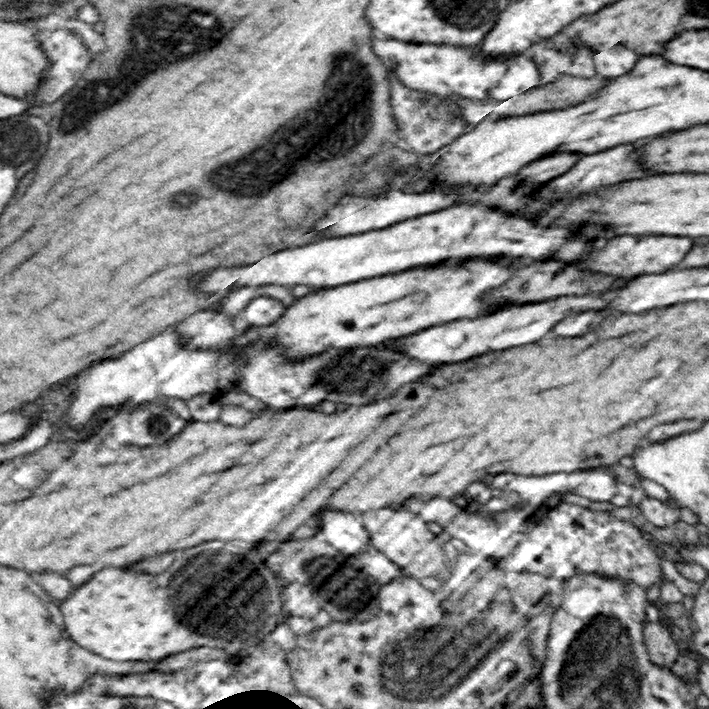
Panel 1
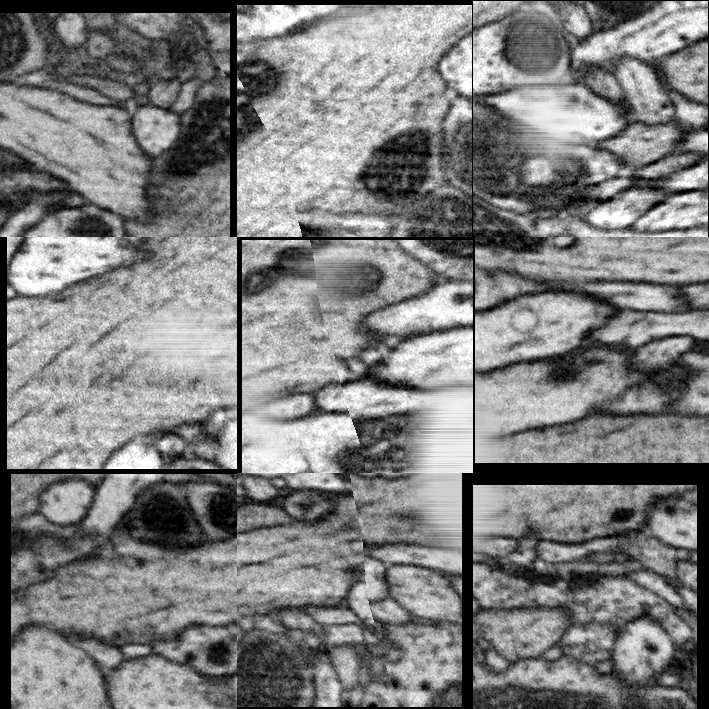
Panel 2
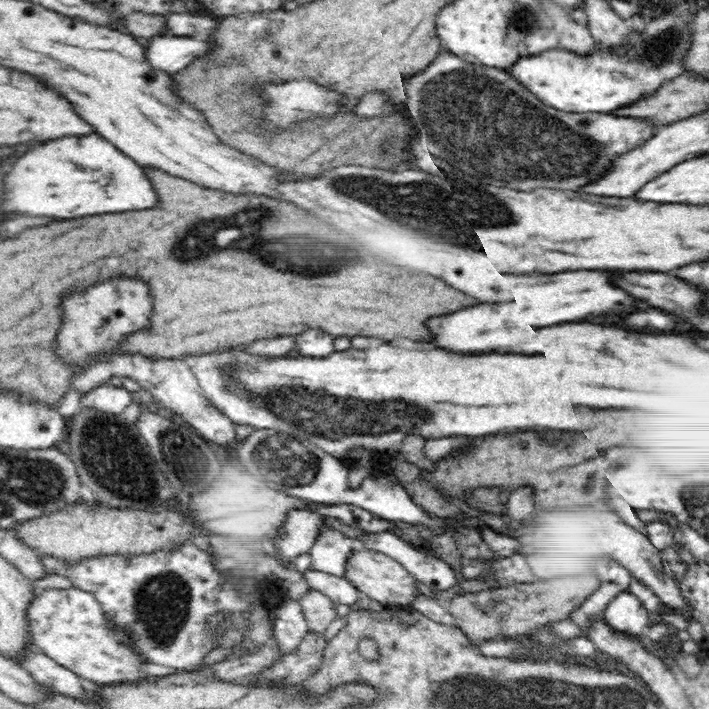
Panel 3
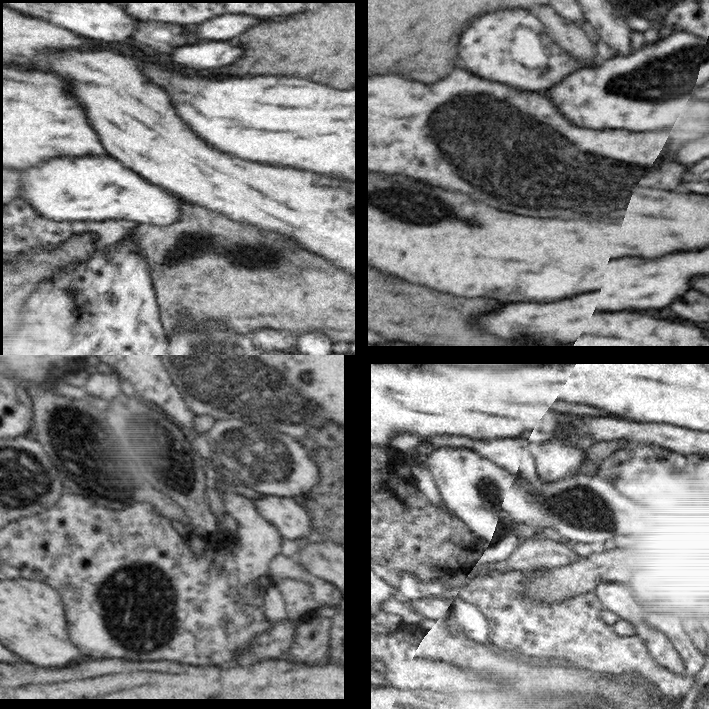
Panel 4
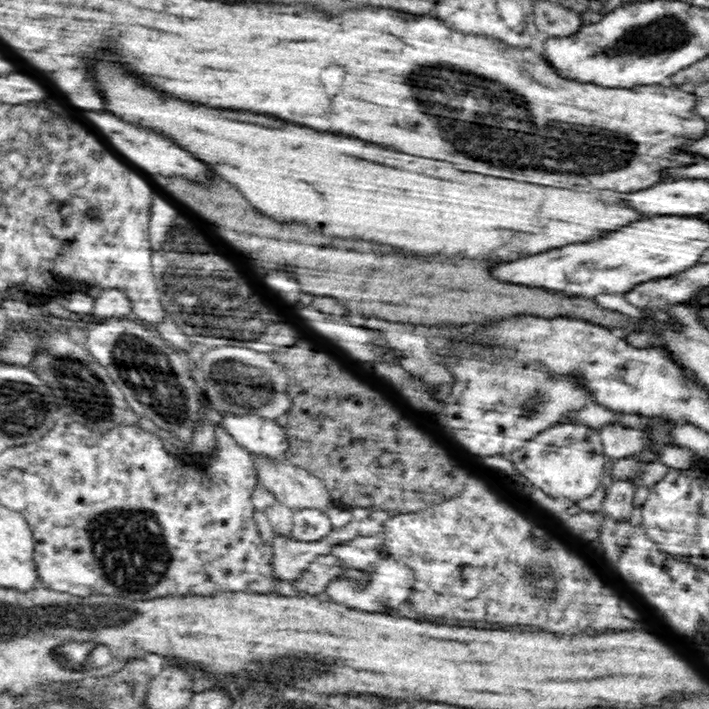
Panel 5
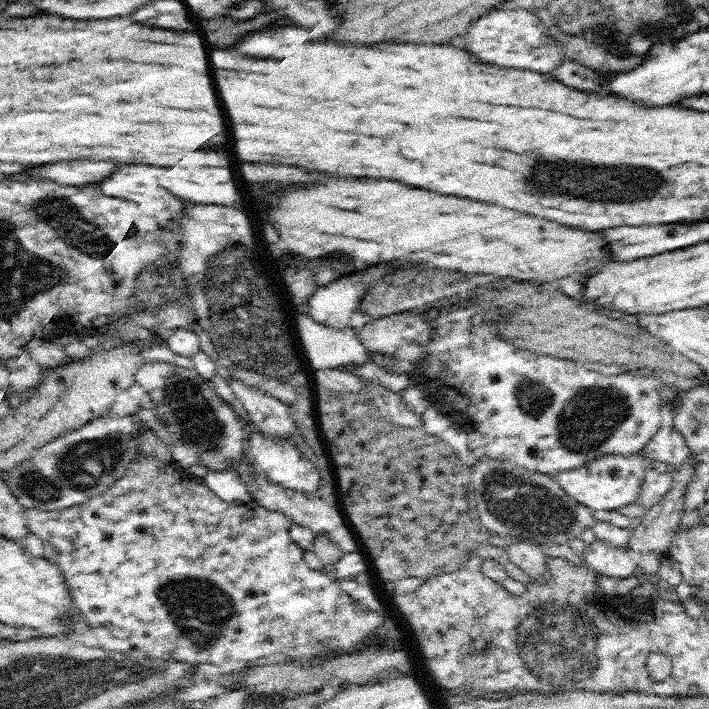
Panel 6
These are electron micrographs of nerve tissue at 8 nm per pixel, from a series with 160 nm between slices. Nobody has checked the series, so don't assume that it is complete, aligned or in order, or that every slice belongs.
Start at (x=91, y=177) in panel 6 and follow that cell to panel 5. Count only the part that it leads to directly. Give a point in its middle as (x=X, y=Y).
(x=6, y=88)

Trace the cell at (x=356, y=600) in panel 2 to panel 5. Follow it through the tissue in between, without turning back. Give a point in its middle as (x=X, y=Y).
(x=263, y=437)

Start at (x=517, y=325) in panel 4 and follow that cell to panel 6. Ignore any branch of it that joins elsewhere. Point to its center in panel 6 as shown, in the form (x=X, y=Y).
(x=695, y=276)

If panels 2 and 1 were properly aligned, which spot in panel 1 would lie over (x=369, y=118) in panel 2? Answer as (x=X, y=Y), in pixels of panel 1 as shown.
(x=304, y=71)

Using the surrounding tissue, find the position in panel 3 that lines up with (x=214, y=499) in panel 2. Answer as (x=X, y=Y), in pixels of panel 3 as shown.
(x=169, y=440)

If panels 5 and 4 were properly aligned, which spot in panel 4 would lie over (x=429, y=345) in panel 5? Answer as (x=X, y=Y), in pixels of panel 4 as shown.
(x=485, y=399)

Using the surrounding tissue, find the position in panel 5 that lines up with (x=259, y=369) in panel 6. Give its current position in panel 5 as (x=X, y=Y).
(x=212, y=317)

